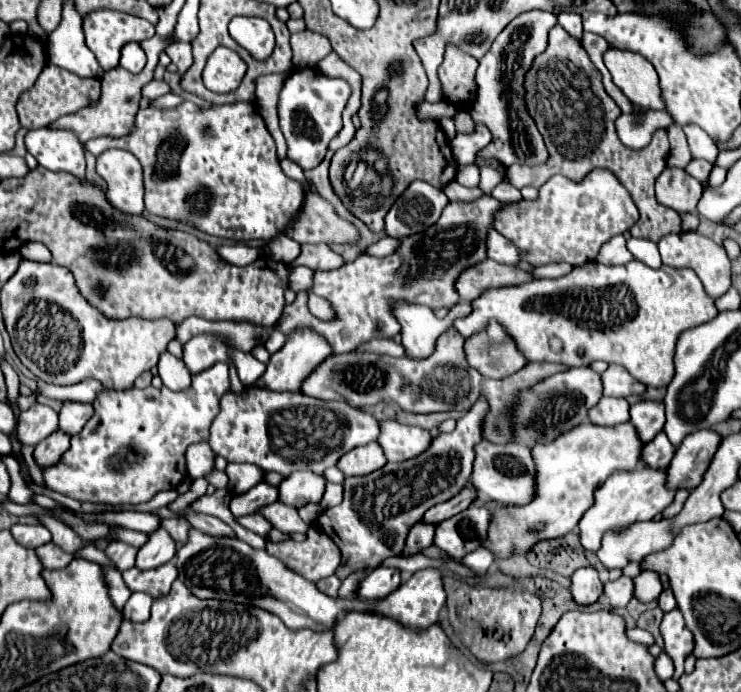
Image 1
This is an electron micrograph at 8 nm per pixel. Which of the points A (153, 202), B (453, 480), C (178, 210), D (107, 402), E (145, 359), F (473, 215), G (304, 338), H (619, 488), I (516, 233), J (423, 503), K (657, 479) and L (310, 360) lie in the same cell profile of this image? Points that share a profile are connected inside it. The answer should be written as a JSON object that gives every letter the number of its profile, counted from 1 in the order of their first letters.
{"A":1,"B":2,"C":1,"D":3,"E":4,"F":5,"G":6,"H":7,"I":8,"J":2,"K":7,"L":6}

